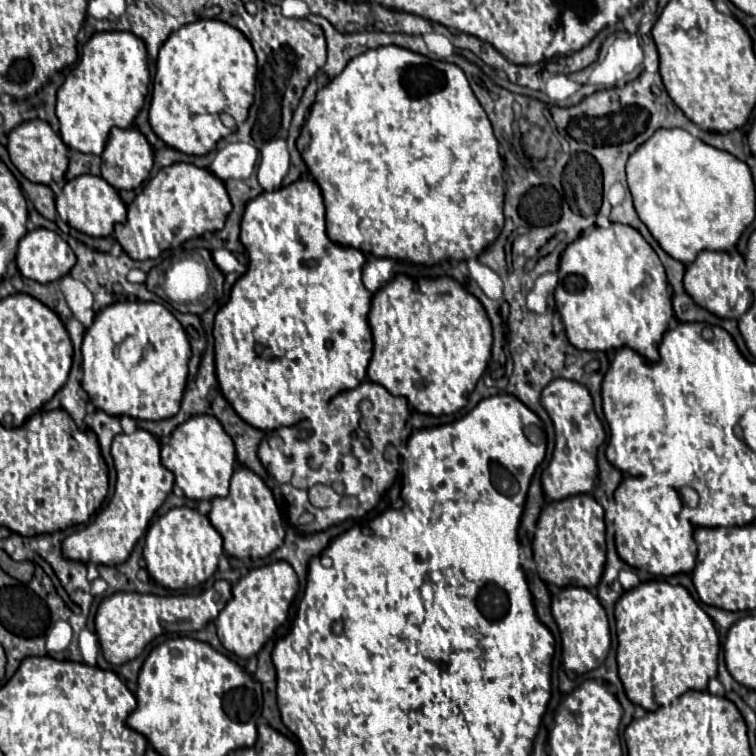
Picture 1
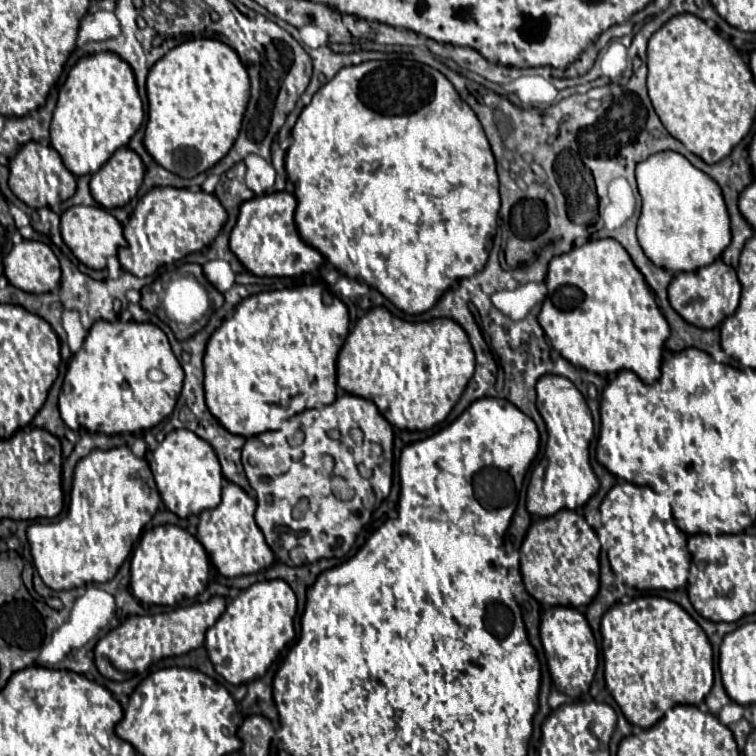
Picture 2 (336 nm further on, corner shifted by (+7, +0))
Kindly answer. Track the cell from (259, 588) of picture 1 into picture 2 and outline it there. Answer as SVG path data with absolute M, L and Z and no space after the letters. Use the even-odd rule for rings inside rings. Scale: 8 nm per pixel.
M280 579L260 581L240 591L218 623L206 633L206 651L216 673L232 685L260 679L280 651L294 639L294 615L296 595Z

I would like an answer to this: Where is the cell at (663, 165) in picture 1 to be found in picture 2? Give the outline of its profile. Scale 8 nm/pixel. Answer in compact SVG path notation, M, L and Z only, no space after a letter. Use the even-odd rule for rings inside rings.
M664 151L638 163L636 181L642 195L638 241L646 257L670 273L696 271L714 263L730 245L730 217L718 183L690 165L682 155Z

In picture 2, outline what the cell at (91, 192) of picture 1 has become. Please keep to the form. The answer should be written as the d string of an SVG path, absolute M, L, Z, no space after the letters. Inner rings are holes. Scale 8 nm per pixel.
M86 205L70 207L60 217L60 231L62 231L64 243L76 255L76 259L90 269L104 269L108 257L116 255L118 249L126 243L122 235L122 225L116 221L114 215L110 215L102 207L86 207Z

